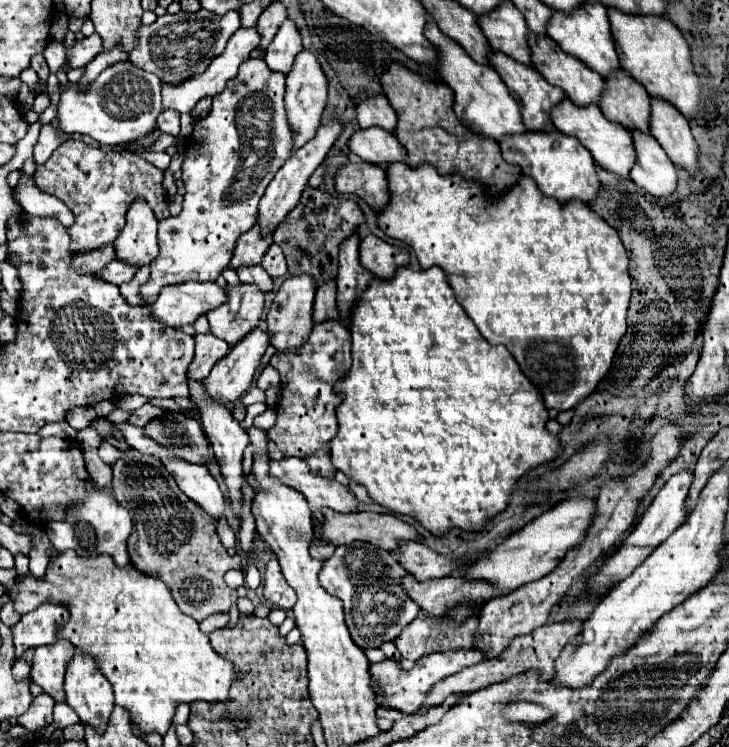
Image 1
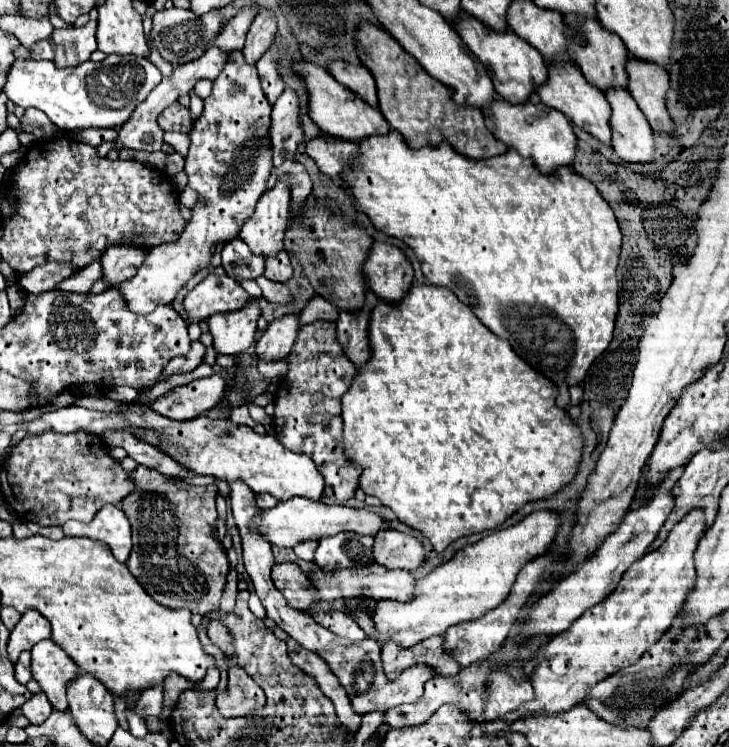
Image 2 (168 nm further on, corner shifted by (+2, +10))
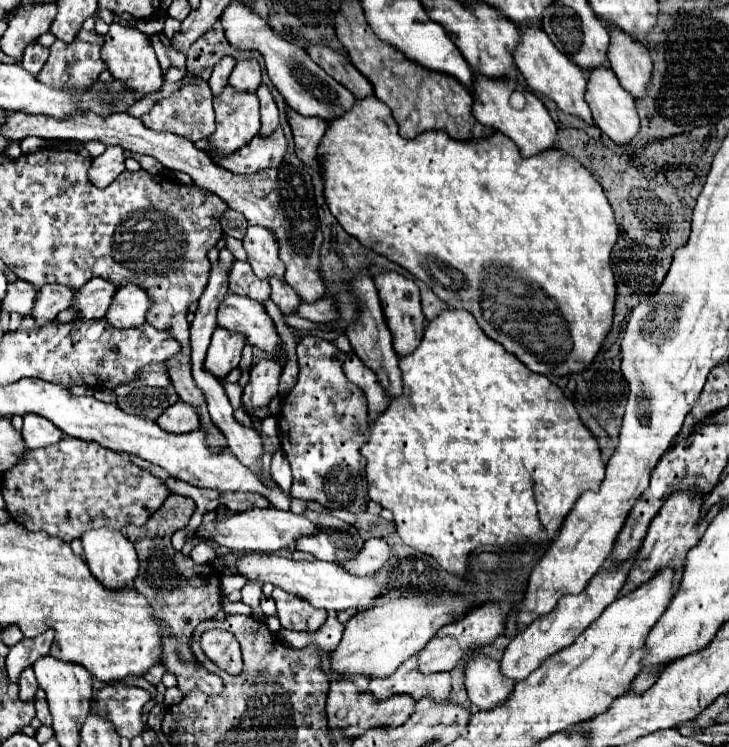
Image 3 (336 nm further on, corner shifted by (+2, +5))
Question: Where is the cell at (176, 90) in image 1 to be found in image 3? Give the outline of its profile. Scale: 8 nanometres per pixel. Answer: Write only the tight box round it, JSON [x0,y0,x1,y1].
[89,147,125,189]

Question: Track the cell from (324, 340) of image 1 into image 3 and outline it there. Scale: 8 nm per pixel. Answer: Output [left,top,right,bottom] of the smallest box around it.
[279,335,369,513]

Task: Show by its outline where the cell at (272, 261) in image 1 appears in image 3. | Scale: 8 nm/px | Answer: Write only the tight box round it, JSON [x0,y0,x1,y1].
[269,279,301,315]

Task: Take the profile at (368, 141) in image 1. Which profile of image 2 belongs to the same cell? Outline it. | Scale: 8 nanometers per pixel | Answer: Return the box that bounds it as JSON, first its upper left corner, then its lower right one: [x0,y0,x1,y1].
[295,62,391,142]

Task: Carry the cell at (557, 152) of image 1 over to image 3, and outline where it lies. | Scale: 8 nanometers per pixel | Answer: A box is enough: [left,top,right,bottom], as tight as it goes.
[471,75,557,157]

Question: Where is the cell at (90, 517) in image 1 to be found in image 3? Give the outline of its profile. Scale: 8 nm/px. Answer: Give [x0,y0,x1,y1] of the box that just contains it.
[81,527,139,589]

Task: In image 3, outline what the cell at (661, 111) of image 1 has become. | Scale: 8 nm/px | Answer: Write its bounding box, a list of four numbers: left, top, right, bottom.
[607,25,653,97]

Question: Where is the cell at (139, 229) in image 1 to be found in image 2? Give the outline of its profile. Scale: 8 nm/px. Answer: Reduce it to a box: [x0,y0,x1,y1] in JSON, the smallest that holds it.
[101,242,149,288]

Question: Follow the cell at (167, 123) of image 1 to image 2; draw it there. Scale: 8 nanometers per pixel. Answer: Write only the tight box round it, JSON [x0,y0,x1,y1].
[159,102,191,132]

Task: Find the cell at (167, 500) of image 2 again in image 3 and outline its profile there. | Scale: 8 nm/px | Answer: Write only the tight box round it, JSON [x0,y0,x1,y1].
[123,495,223,693]

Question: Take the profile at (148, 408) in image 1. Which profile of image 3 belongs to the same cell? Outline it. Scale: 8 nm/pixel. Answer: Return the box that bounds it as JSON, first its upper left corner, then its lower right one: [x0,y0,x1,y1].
[157,401,199,433]

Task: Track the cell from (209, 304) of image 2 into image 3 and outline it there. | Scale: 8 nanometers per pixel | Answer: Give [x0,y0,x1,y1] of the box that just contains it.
[217,293,281,361]

